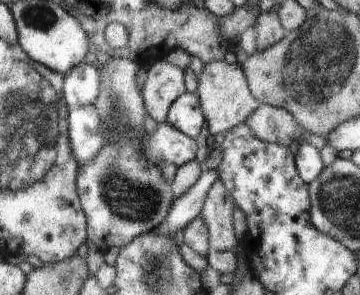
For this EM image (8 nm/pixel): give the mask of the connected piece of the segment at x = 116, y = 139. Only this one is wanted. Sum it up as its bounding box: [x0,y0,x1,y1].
[77,58,174,254]

